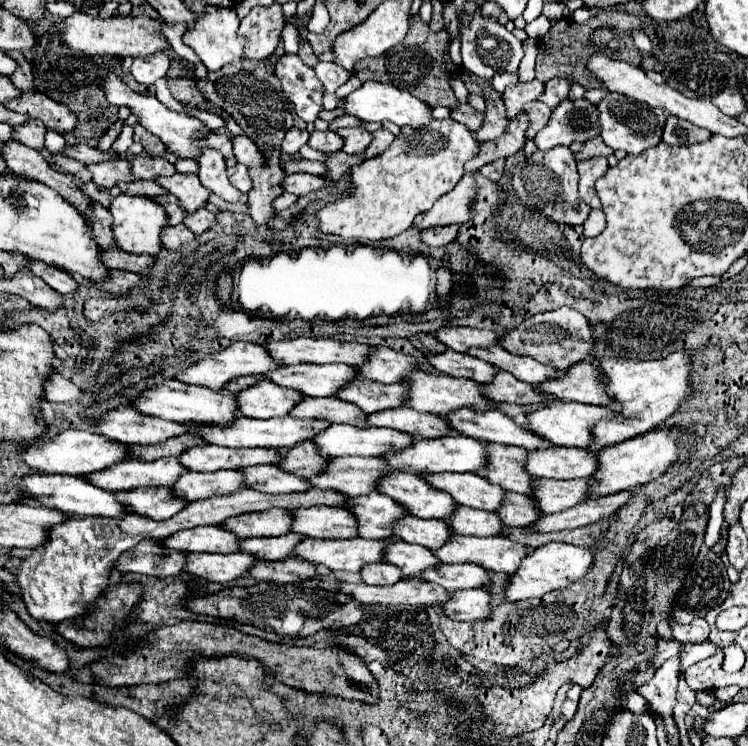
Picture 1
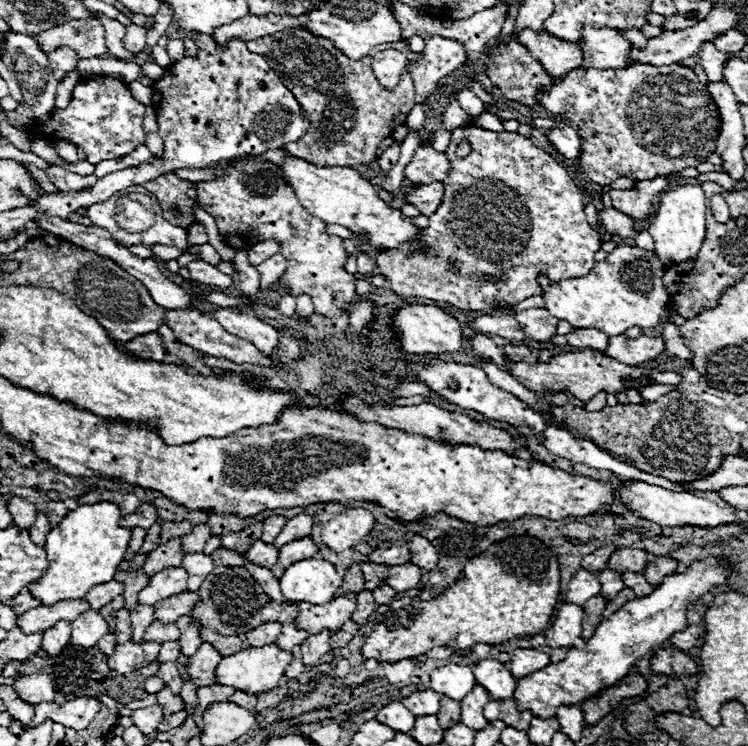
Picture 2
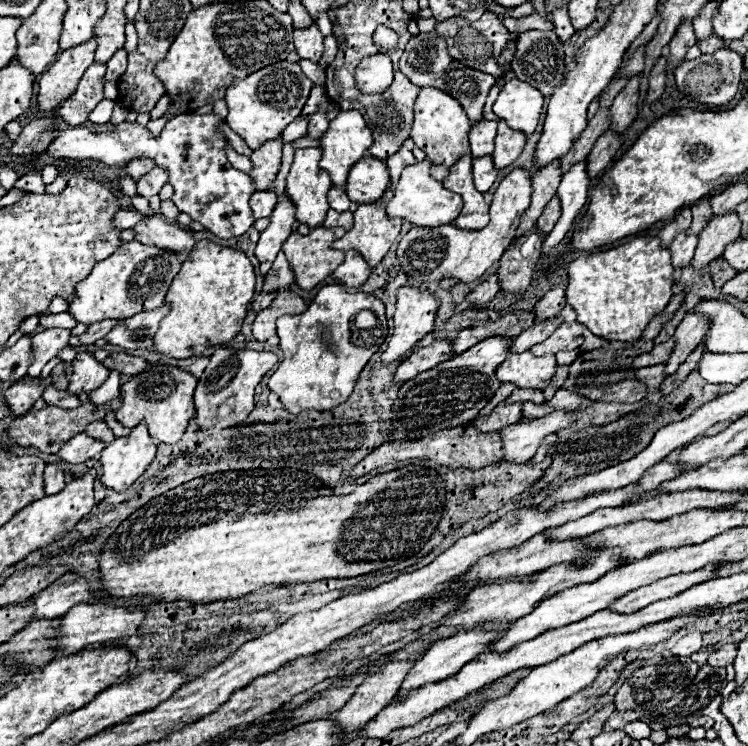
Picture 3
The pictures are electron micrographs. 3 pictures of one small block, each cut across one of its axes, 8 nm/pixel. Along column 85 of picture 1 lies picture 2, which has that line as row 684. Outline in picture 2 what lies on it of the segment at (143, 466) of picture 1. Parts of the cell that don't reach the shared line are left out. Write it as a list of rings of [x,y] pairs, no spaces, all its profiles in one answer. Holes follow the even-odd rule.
[[[476,684],[476,688],[472,688],[472,692],[462,700],[462,724],[468,724],[468,728],[472,730],[484,730],[488,722],[484,720],[482,710],[490,700],[492,698],[488,696],[488,692],[484,692],[480,684]]]

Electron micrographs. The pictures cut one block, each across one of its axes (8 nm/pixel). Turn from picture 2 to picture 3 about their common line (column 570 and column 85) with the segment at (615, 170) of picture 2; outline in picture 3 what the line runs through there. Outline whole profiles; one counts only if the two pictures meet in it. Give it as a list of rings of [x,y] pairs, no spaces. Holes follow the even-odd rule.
[[[94,62],[84,72],[78,90],[62,102],[62,106],[56,110],[56,118],[66,122],[68,126],[78,126],[88,120],[88,114],[102,102],[104,98],[104,72],[106,64]]]

